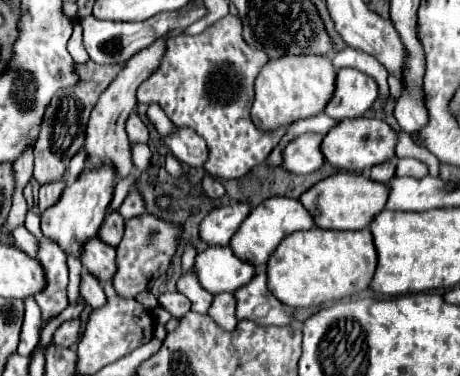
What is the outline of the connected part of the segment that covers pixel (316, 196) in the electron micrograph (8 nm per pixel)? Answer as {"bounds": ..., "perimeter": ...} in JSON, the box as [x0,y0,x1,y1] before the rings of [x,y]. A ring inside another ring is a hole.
{"bounds":[300,173,386,231],"perimeter":[[[336,173],[330,175],[316,185],[312,185],[306,193],[302,193],[300,203],[306,207],[306,211],[312,215],[314,223],[320,229],[334,229],[334,231],[346,231],[346,229],[366,229],[374,215],[378,215],[386,205],[386,185],[372,181],[364,175],[356,173]]]}

